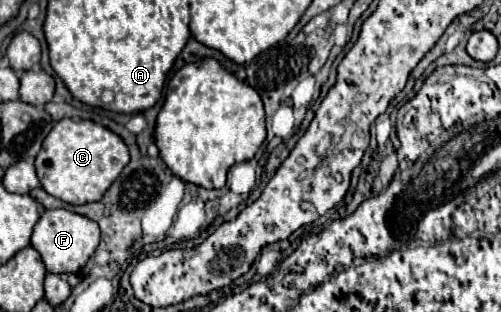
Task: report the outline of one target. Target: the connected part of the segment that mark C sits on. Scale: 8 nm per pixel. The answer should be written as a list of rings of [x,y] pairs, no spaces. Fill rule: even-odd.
[[[62,119],[44,139],[44,145],[36,155],[34,165],[40,185],[48,195],[70,205],[84,205],[100,201],[112,181],[128,165],[128,161],[128,147],[118,135],[114,135],[106,127],[96,125],[94,121]]]

